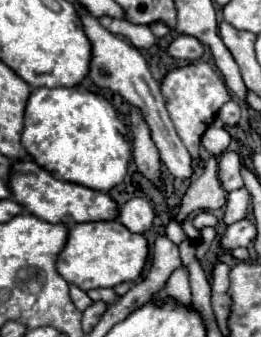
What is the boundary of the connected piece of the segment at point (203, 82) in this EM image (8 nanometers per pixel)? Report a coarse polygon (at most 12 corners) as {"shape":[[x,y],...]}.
{"shape":[[208,62],[170,70],[166,110],[198,160],[202,134],[230,100]]}

